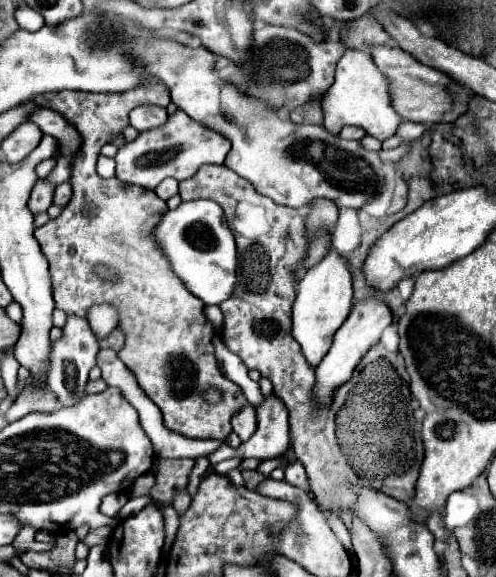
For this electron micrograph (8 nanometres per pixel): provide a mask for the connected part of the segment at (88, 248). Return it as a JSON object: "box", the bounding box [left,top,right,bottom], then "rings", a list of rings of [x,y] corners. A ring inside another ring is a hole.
{"box":[32,81,248,439],"rings":[[[144,81],[138,89],[126,93],[62,91],[50,95],[38,95],[32,101],[62,113],[82,135],[82,145],[72,163],[72,177],[70,177],[72,199],[56,219],[50,219],[46,225],[34,231],[36,241],[40,243],[40,249],[50,263],[56,309],[62,309],[66,315],[86,317],[92,305],[104,305],[104,303],[112,305],[118,311],[118,329],[126,335],[126,343],[118,353],[118,357],[134,373],[142,391],[160,407],[164,425],[170,431],[178,431],[180,435],[192,439],[226,439],[232,433],[230,417],[238,411],[238,407],[244,407],[248,401],[240,401],[244,399],[244,393],[240,391],[240,387],[236,387],[236,383],[232,383],[222,375],[216,363],[212,347],[214,327],[212,323],[208,323],[204,315],[204,303],[198,297],[194,297],[184,287],[184,283],[180,283],[178,275],[172,271],[172,265],[168,263],[168,259],[164,259],[164,251],[156,247],[154,231],[156,223],[160,223],[160,219],[168,211],[166,201],[162,201],[154,191],[142,189],[138,185],[126,185],[118,179],[102,179],[96,173],[96,161],[102,145],[112,143],[114,137],[122,135],[124,127],[128,127],[130,123],[128,115],[134,107],[140,105],[168,107],[170,95],[166,87],[156,81]],[[70,249],[74,249],[74,255],[68,253]],[[96,265],[106,265],[118,275],[118,279],[114,281],[100,279],[94,271]],[[208,387],[220,387],[222,399],[218,403],[208,403],[202,397]]]}

